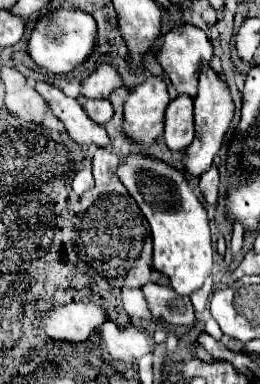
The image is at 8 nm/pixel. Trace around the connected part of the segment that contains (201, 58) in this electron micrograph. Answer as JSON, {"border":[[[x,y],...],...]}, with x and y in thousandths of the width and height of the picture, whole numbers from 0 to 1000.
{"border":[[[738,63],[677,68],[662,83],[646,83],[623,99],[623,125],[608,135],[608,156],[631,177],[631,188],[654,198],[654,214],[669,219],[685,245],[723,245],[731,255],[754,255],[769,182],[785,167],[808,172],[808,156],[815,156],[815,115],[808,115],[800,94],[785,89],[785,78],[769,78]]]}

